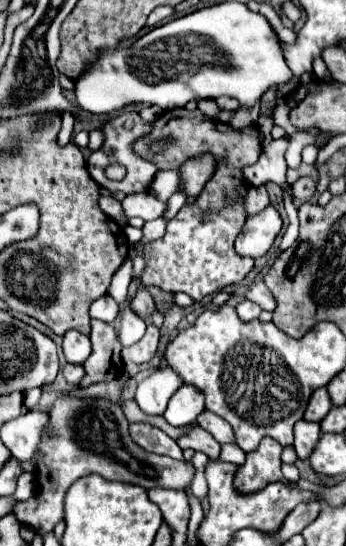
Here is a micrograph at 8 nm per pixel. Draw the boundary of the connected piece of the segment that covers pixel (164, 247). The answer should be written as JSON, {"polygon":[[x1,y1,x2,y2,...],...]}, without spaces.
{"polygon":[[242,191,232,205,214,213,204,213,194,203,184,205,168,223,166,235,144,247,144,257,148,263,142,275,142,285,156,285,162,291,170,293,184,291,192,295,192,299,200,301,202,297,212,295,228,285,240,283,254,267,254,261,250,257,240,257,234,251,234,239,246,221,242,209,244,195,246,191]]}

